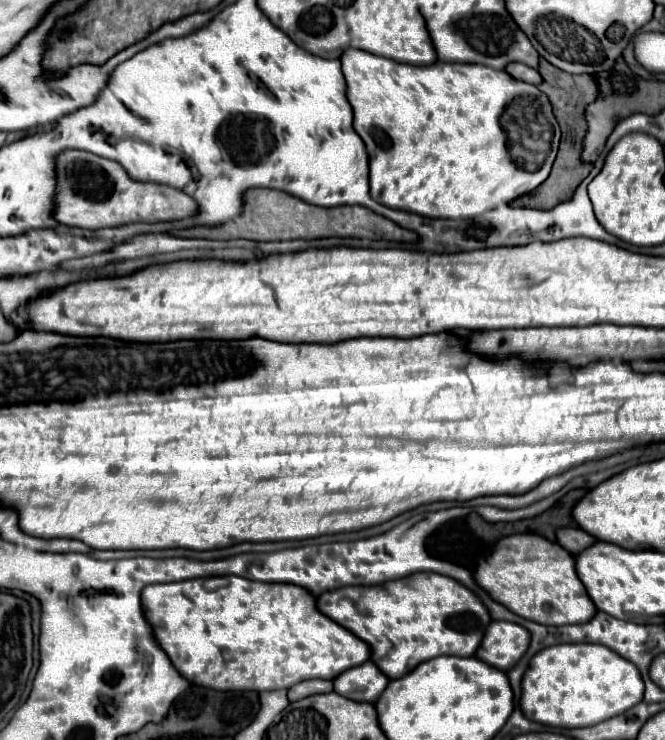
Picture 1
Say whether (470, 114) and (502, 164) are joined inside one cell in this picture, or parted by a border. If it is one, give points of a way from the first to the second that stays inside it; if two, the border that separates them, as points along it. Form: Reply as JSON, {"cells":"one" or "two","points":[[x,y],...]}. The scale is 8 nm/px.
{"cells":"one","points":[[488,118]]}

